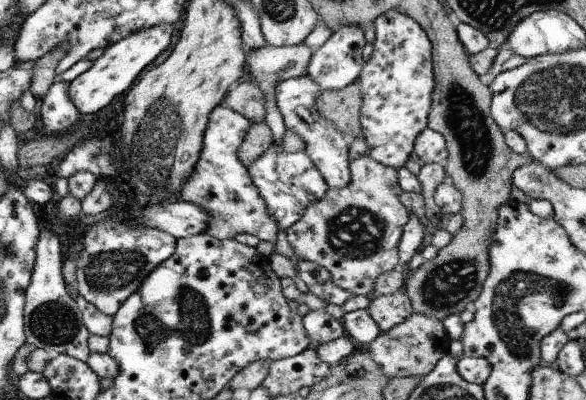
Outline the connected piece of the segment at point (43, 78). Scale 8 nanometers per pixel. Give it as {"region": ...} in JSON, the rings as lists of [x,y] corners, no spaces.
{"region":[[[68,44],[59,46],[51,50],[48,54],[40,57],[32,68],[32,83],[30,85],[31,93],[37,99],[43,99],[49,91],[50,85],[56,79],[56,67],[61,58],[68,50]]]}

